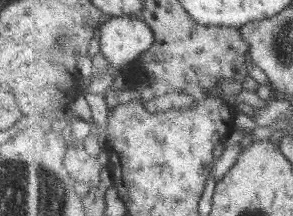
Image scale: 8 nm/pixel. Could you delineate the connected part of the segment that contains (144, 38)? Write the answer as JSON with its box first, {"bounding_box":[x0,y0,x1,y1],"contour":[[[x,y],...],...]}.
{"bounding_box":[99,16,156,73],"contour":[[[141,16],[107,17],[99,29],[100,51],[113,73],[145,54],[156,41],[151,25]]]}

